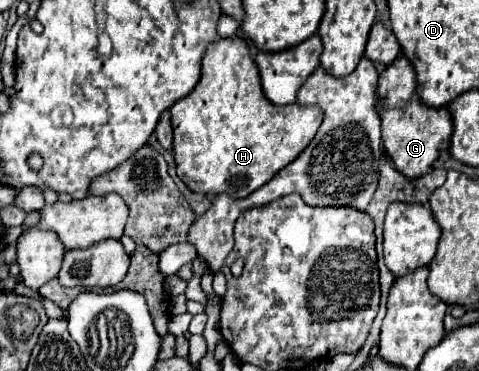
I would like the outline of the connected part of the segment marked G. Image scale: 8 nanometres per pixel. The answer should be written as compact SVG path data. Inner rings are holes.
M400 55L396 57L386 71L380 75L378 83L378 111L382 117L382 145L386 153L394 159L396 169L402 171L402 175L408 177L420 177L424 171L432 167L432 163L438 159L440 151L450 147L452 139L452 117L446 107L428 107L420 103L418 95L418 81L416 71L412 71L412 63Z

